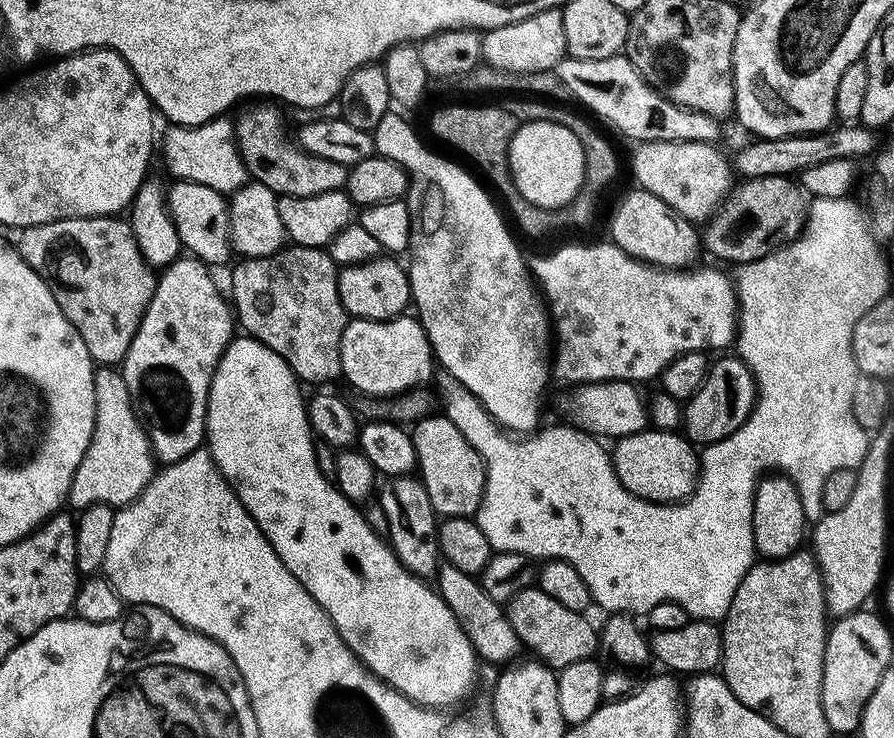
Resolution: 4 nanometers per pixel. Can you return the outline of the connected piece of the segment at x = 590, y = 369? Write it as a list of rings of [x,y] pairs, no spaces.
[[[611,242],[605,244],[564,244],[557,252],[548,252],[536,261],[531,261],[530,272],[535,283],[542,289],[543,299],[550,309],[550,320],[554,325],[554,376],[565,380],[568,386],[577,384],[593,384],[603,380],[652,380],[661,375],[664,367],[674,358],[687,352],[704,352],[708,348],[724,348],[733,343],[738,331],[738,305],[736,303],[736,285],[733,277],[716,268],[700,268],[692,266],[687,270],[669,270],[657,268],[655,264],[647,264],[645,260],[638,260],[635,256],[626,254],[618,245]]]

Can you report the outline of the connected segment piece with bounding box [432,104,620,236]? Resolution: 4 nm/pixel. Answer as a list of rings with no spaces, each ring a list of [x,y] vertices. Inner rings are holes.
[[[448,104],[440,108],[432,116],[432,132],[440,140],[445,140],[452,148],[457,148],[464,156],[469,156],[486,175],[492,179],[491,187],[504,195],[512,216],[516,219],[515,227],[528,236],[552,236],[555,232],[568,232],[571,228],[588,228],[596,220],[596,211],[600,208],[600,195],[612,184],[616,171],[620,168],[620,160],[612,149],[612,144],[591,124],[591,119],[583,120],[572,112],[564,112],[558,116],[559,123],[564,124],[578,138],[578,142],[586,150],[584,158],[584,185],[580,192],[568,203],[567,208],[528,208],[531,203],[518,190],[512,181],[512,171],[508,165],[508,147],[518,127],[518,119],[512,112],[499,108],[496,104]]]

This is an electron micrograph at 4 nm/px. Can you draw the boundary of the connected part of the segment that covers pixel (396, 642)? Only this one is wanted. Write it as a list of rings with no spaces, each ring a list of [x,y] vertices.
[[[244,334],[239,338],[228,341],[228,347],[220,355],[220,361],[216,366],[216,372],[212,375],[212,385],[208,391],[208,422],[206,425],[206,449],[212,456],[218,470],[228,479],[236,497],[246,506],[246,510],[254,518],[256,525],[262,530],[262,534],[269,540],[270,546],[278,554],[278,558],[285,563],[287,570],[302,582],[302,586],[326,610],[326,614],[332,619],[332,625],[338,630],[338,634],[346,642],[346,646],[360,659],[369,672],[375,674],[377,678],[384,681],[394,690],[398,690],[407,700],[412,700],[416,704],[421,704],[424,708],[435,708],[437,710],[448,710],[451,704],[460,704],[472,692],[472,687],[476,684],[476,664],[478,657],[470,646],[470,638],[458,626],[458,618],[446,606],[446,602],[441,598],[439,591],[435,587],[427,588],[425,581],[409,572],[404,567],[398,557],[393,554],[391,547],[386,543],[385,537],[374,534],[366,522],[363,511],[353,501],[345,498],[340,493],[331,479],[322,474],[315,461],[314,433],[308,423],[308,410],[305,397],[300,397],[301,381],[292,373],[292,368],[274,350],[270,350],[261,342],[254,340],[251,336]]]

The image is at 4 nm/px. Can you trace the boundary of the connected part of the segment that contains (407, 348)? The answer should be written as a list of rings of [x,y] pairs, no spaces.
[[[401,314],[392,320],[349,319],[342,334],[340,370],[360,392],[376,398],[391,398],[401,392],[427,385],[432,376],[434,357],[428,336],[419,319]]]

